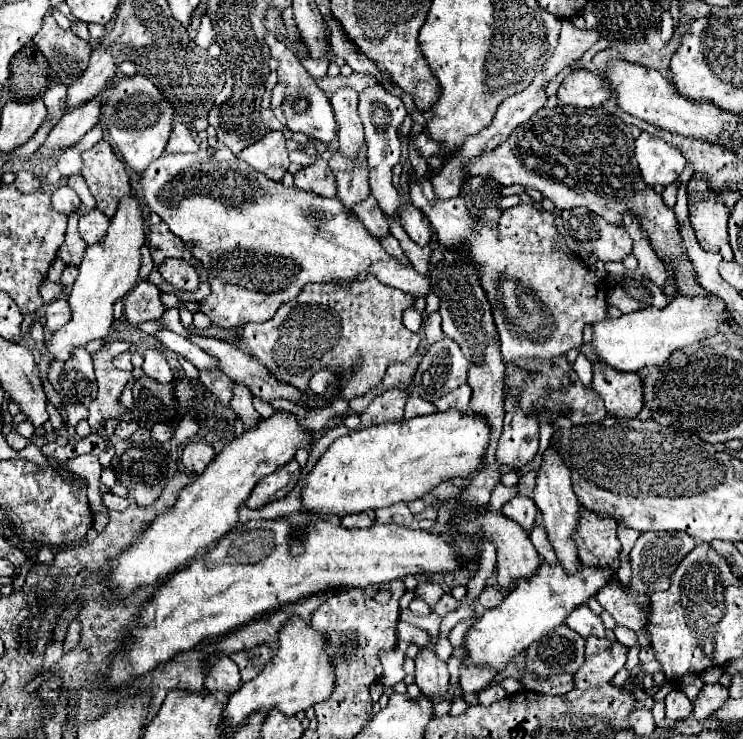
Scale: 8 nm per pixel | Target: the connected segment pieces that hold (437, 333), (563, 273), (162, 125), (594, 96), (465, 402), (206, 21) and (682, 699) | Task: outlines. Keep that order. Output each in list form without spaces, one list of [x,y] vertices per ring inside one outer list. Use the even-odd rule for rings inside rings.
[[[439,312],[431,314],[431,318],[425,318],[425,322],[423,322],[423,334],[427,338],[427,344],[433,344],[433,342],[437,342],[439,338],[445,336],[443,330],[441,330],[441,316],[439,316]]]
[[[413,168],[409,176],[411,182],[417,182],[409,186],[411,204],[425,212],[439,242],[447,248],[467,242],[465,250],[477,264],[481,284],[491,302],[505,362],[515,358],[543,360],[567,354],[583,344],[585,324],[607,318],[607,288],[595,278],[595,272],[567,248],[565,238],[555,226],[553,212],[519,204],[503,212],[497,228],[491,224],[477,228],[463,198],[437,200],[429,176],[419,176]]]
[[[141,74],[119,80],[115,88],[111,88],[107,102],[103,106],[103,122],[109,140],[121,152],[125,164],[135,172],[143,172],[153,160],[163,156],[169,132],[173,128],[173,120],[175,120],[175,108],[155,88],[155,84]]]
[[[575,70],[561,84],[557,98],[561,104],[597,108],[603,104],[603,94],[605,94],[605,100],[611,98],[611,88],[607,82],[603,82],[603,76],[593,74],[589,70]]]
[[[463,384],[459,388],[455,388],[453,392],[449,392],[447,396],[443,396],[441,400],[435,402],[437,410],[449,410],[449,408],[457,408],[457,410],[467,410],[469,408],[469,400],[471,400],[471,388],[469,384]]]
[[[203,13],[195,42],[197,42],[201,48],[207,48],[213,40],[215,40],[215,32],[213,32],[212,21],[206,13]]]
[[[681,690],[669,692],[665,698],[665,704],[667,704],[669,720],[683,720],[683,718],[691,716],[691,700]]]

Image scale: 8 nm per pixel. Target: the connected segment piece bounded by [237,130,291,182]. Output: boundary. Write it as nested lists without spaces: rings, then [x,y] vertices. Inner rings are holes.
[[[267,132],[261,140],[253,142],[251,146],[243,148],[243,152],[237,154],[241,160],[245,160],[251,168],[267,174],[271,180],[281,182],[287,168],[289,168],[289,156],[285,148],[285,136],[283,132]]]

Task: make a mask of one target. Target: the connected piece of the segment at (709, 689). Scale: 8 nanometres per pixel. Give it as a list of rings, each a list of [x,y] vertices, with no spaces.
[[[705,684],[699,696],[693,700],[693,716],[703,722],[723,706],[727,696],[727,688],[723,688],[721,684]]]

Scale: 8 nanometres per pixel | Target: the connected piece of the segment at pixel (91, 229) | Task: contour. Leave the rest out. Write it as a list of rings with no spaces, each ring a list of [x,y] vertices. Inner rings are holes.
[[[95,208],[95,210],[91,210],[79,218],[79,232],[87,244],[95,244],[97,238],[105,236],[103,232],[105,232],[107,224],[109,224],[109,220],[105,218],[105,214]]]

